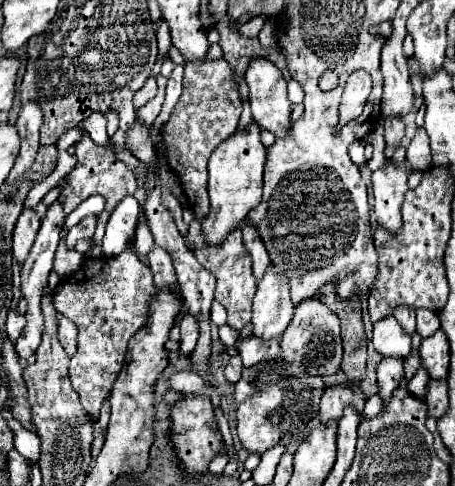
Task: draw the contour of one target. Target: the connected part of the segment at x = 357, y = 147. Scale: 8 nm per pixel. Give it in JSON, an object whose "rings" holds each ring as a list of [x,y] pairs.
{"rings":[[[354,141],[350,145],[350,159],[356,163],[356,165],[364,165],[366,159],[364,159],[364,141]]]}

